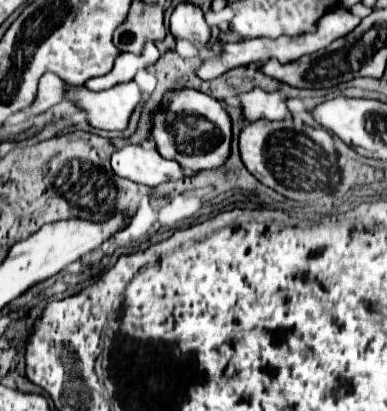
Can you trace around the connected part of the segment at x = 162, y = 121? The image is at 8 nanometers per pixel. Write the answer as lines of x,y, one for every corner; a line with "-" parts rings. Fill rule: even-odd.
171,91
165,95
163,109
155,115
151,139
157,143
157,149
163,157
177,161
183,169
195,173
201,169
219,169
231,155
231,117
217,99
201,91

